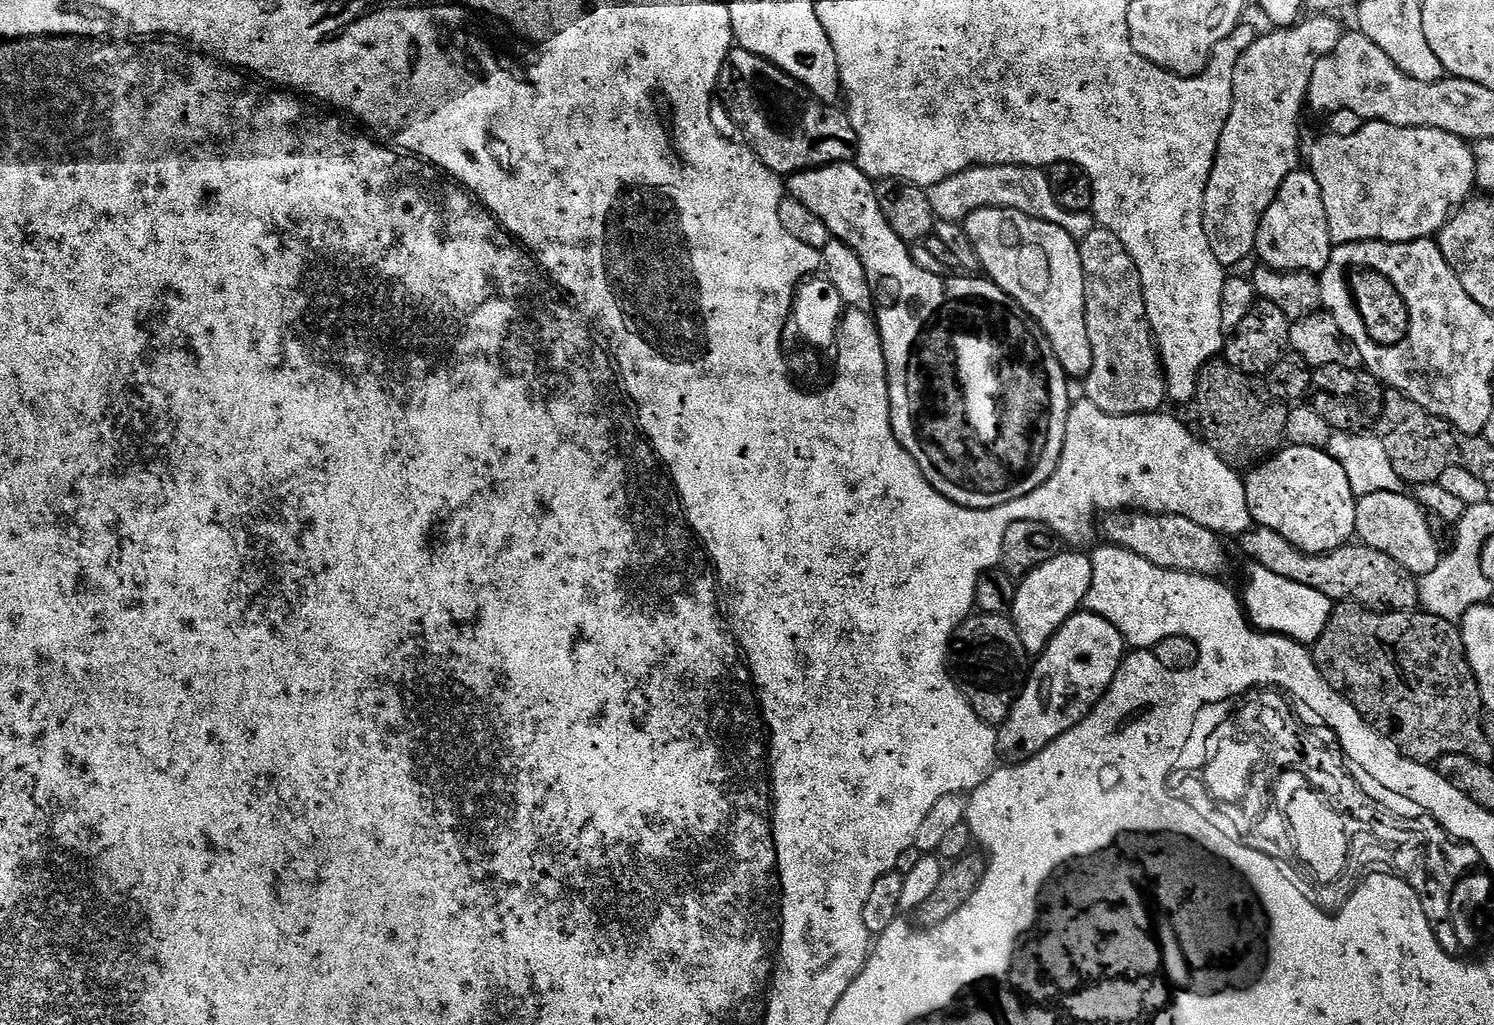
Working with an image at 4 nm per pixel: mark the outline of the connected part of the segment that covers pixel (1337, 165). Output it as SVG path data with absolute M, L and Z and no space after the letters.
M1370 120L1359 126L1361 128L1349 136L1320 136L1306 152L1307 167L1318 186L1322 186L1333 237L1347 246L1369 244L1375 240L1410 244L1413 240L1435 237L1473 195L1471 192L1476 188L1473 149L1460 137L1433 128L1403 128L1381 120Z

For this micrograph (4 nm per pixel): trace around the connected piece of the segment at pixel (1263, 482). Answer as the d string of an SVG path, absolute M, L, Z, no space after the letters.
M1304 442L1297 448L1288 447L1281 447L1279 452L1247 473L1253 521L1259 527L1282 534L1286 542L1312 556L1351 545L1356 536L1358 496L1352 491L1347 470L1331 451L1309 448Z

